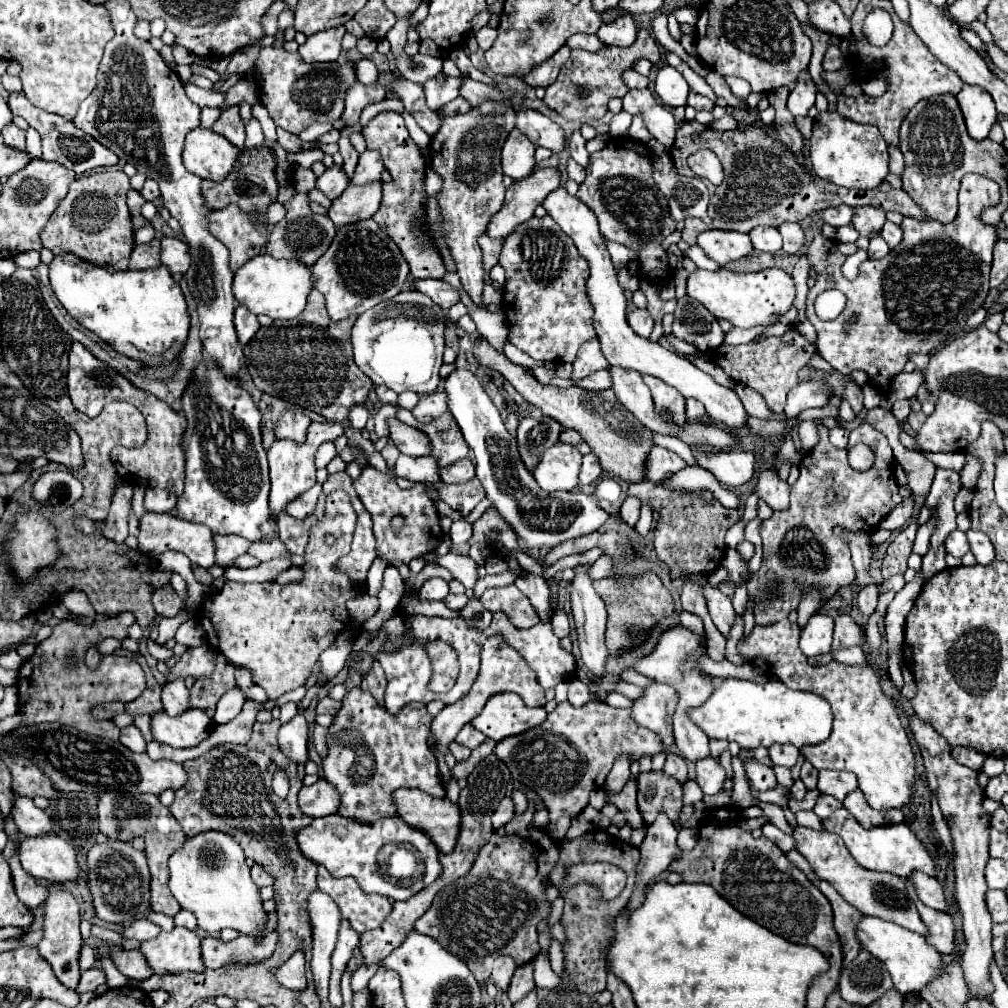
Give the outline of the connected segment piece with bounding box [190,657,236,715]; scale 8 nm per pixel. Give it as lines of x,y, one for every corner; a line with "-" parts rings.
220,657
218,671
214,671
210,679
196,679
194,687
190,689
190,705
202,709
206,715
214,715
218,699
232,687
236,687
234,667
228,659

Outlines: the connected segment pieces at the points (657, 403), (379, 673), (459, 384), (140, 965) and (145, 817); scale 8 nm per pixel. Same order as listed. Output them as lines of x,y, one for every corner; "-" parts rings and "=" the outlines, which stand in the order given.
644,377
644,383
650,387
654,409
658,415
662,415
662,419
674,425
684,425
688,421
682,393
678,393
674,387
662,383
656,377
=
374,661
370,671
362,677
360,687
370,691
378,699
378,703
382,703
382,695
384,695
384,689
386,689
386,677
384,677
384,671
382,671
378,661
=
466,369
452,371
446,379
446,393
450,399
450,413
462,429
468,447
476,455
476,477
480,479
486,491
486,499
492,501
502,519
514,529
516,537
522,539
528,549
556,547
568,539
590,535
602,527
602,523
608,519
608,513
598,503
604,497
622,495
620,483
616,479
600,477
594,487
594,493
590,495
580,491
542,491
534,483
530,471
524,467
516,439
512,439
512,435
504,427
498,409
484,393
476,375
=
110,945
110,959
114,963
114,967
124,973
126,977
130,979
146,979
152,975
152,971
146,967
146,961
142,959
142,955
138,955
138,951
128,951
124,947
116,947
116,945
=
102,793
98,799
98,825
100,831
108,837
132,841
134,837
142,835
146,837
146,857
148,857
148,867
152,875
152,909
158,913
164,913
168,917
176,915
180,909
180,903
174,899
174,895
168,891
168,859
170,855
186,841
186,833
174,819
168,807
164,807
156,795
136,795
130,793

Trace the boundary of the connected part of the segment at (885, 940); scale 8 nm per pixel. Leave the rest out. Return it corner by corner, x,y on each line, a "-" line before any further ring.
862,915
862,919
856,925
856,935
858,935
862,949
866,949
870,955
874,955
878,961
882,961
886,965
888,973
892,975
894,987
902,995
918,993
930,979
934,979
938,975
938,971
942,967
942,959
940,959
938,951
934,947
930,947
922,935
912,933
904,927
896,927
894,923
882,921
878,917

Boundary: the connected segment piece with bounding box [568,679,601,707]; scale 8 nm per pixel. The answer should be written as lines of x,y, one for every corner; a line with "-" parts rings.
572,679
570,689
568,689
568,703
572,707
582,707
584,703
590,703
590,701
601,701
601,699
594,697
584,683
580,683
578,679

